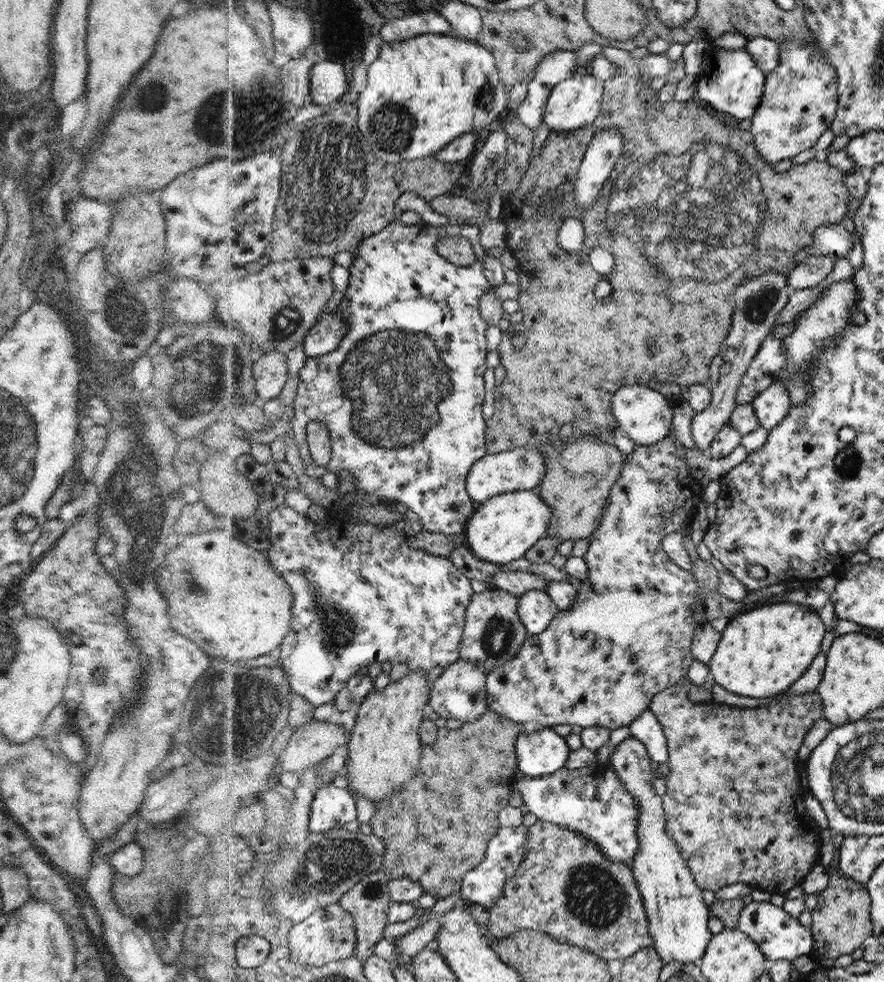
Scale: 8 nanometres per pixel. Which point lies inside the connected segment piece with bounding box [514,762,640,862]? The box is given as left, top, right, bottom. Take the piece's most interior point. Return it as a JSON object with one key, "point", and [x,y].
{"point":[593,800]}

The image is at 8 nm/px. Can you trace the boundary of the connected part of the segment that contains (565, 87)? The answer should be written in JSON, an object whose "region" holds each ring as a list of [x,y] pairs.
{"region":[[[580,76],[568,78],[553,86],[545,104],[543,120],[552,131],[573,131],[594,123],[603,106],[605,81],[595,76]]]}

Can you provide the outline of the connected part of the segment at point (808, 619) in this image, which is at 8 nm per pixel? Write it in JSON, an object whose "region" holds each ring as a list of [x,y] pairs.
{"region":[[[774,601],[772,606],[756,608],[748,614],[738,616],[728,624],[728,628],[722,632],[720,646],[707,664],[708,669],[715,684],[724,686],[734,695],[756,699],[780,696],[780,692],[788,690],[808,670],[814,656],[820,654],[816,650],[820,650],[820,642],[824,634],[826,634],[826,626],[810,607],[786,601]]]}

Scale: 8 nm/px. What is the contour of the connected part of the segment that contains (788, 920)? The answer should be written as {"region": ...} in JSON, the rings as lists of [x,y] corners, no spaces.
{"region":[[[751,901],[743,906],[737,928],[747,933],[759,945],[768,962],[776,960],[794,960],[802,955],[812,955],[814,939],[808,927],[800,925],[798,919],[786,913],[770,901]]]}

